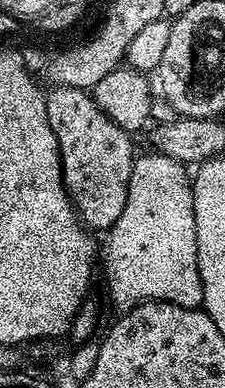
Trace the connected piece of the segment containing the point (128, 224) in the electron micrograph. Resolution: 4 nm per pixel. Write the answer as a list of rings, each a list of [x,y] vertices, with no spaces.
[[[159,152],[144,154],[135,159],[130,172],[130,188],[126,192],[126,208],[122,208],[122,216],[112,225],[102,238],[102,266],[104,262],[104,278],[108,281],[108,298],[117,306],[117,311],[123,312],[133,310],[135,306],[140,306],[144,302],[169,302],[178,304],[182,308],[197,309],[203,303],[204,293],[202,292],[202,280],[198,272],[198,240],[196,239],[196,229],[194,228],[194,196],[192,195],[192,179],[189,167],[183,162],[174,160],[170,156]]]

